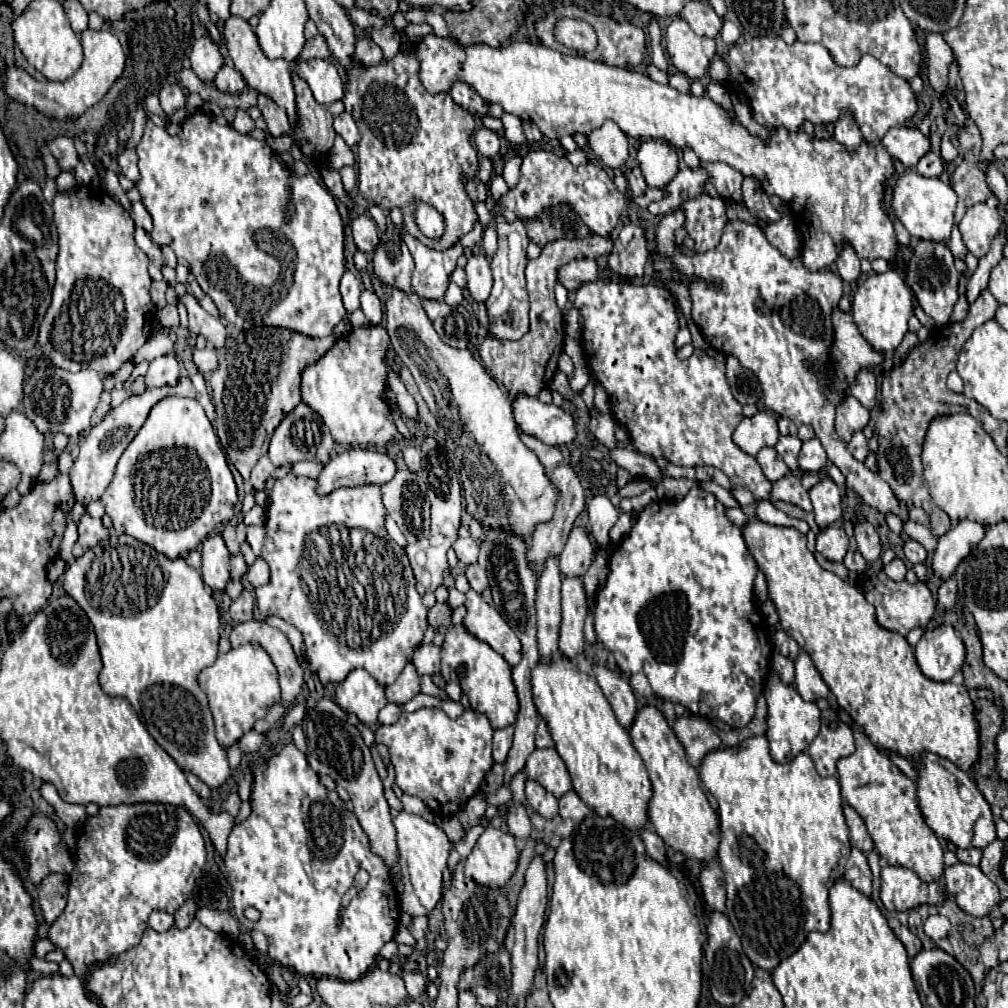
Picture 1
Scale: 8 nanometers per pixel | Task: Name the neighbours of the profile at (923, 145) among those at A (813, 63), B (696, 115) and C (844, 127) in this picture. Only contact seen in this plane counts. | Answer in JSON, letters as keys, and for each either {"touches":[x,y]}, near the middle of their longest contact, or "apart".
{"A":{"touches":[892,127]},"B":{"touches":[888,151]},"C":"apart"}

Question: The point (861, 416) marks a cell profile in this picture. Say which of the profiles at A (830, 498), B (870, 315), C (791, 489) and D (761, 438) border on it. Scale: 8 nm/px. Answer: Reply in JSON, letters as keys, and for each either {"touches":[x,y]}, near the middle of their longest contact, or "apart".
{"A":"apart","B":"apart","C":"apart","D":"apart"}

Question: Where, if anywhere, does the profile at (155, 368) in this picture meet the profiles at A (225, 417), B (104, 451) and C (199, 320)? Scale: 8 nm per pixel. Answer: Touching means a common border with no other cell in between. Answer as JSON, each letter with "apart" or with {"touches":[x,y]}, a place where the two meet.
{"A":"apart","B":{"touches":[164,385]},"C":"apart"}

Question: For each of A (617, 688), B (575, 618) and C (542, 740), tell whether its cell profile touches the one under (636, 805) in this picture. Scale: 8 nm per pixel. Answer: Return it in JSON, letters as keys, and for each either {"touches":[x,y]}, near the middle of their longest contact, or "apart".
{"A":{"touches":[608,702]},"B":{"touches":[567,657]},"C":{"touches":[549,731]}}

